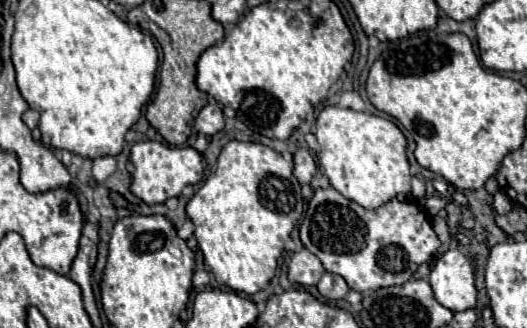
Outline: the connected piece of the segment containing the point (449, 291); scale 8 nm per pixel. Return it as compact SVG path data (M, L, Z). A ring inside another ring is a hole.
M449 249L443 253L431 275L429 275L435 299L451 309L463 311L477 305L477 287L475 287L475 261L459 249Z

